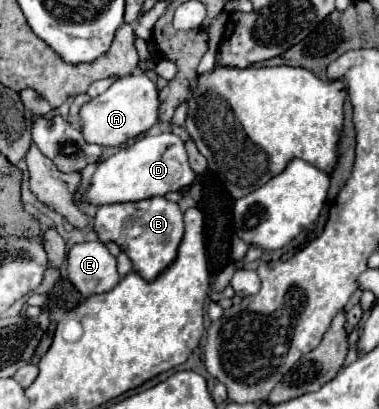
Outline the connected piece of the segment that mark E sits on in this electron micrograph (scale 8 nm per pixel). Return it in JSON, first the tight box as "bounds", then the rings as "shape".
{"bounds":[68,242,120,297],"shape":[[[80,242],[72,246],[68,252],[68,278],[84,297],[108,292],[120,282],[116,258],[102,242]]]}

